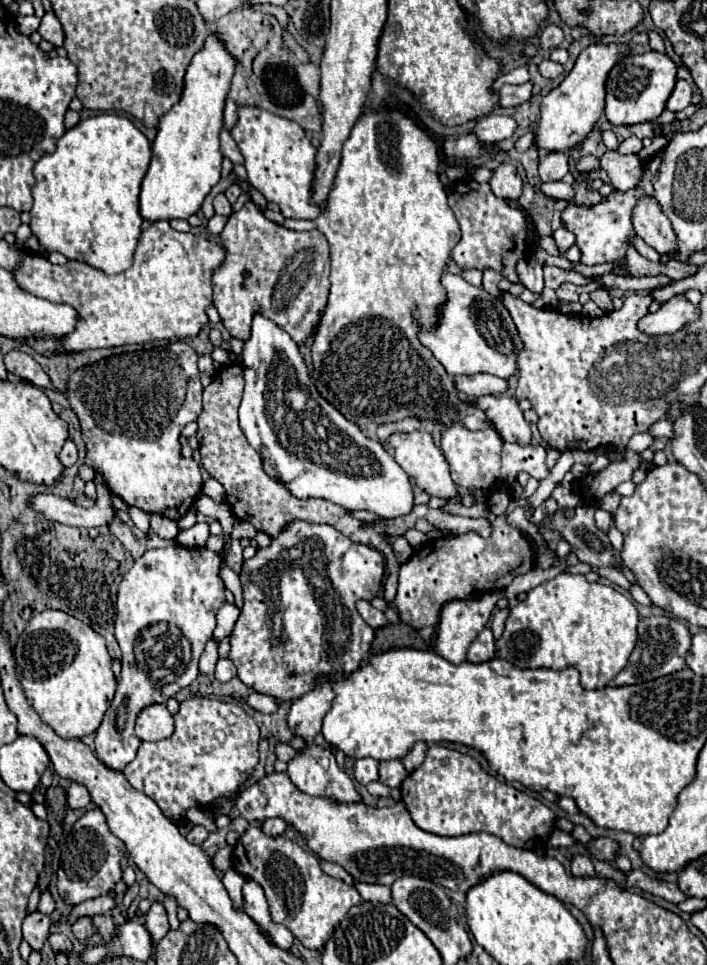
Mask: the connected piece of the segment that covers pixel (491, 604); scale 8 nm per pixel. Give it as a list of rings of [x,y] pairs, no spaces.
[[[487,593],[481,599],[465,599],[465,601],[445,603],[443,611],[439,615],[439,623],[437,623],[437,641],[435,641],[437,653],[451,663],[463,663],[471,641],[485,629],[491,613],[495,609],[497,599],[499,599],[499,593]]]

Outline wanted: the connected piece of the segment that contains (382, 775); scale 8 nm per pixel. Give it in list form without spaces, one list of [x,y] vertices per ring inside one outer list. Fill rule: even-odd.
[[[391,759],[391,761],[379,761],[379,781],[389,785],[389,787],[401,787],[403,779],[409,773],[405,771],[405,767],[401,765],[399,759]]]

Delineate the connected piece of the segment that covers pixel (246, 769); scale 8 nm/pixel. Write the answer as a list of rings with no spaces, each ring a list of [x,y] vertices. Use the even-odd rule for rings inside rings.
[[[191,697],[181,703],[181,709],[175,713],[175,731],[169,739],[155,741],[155,743],[141,743],[137,757],[127,763],[123,775],[127,781],[151,797],[163,815],[169,819],[183,819],[185,809],[189,807],[209,807],[217,797],[233,795],[251,775],[253,767],[259,761],[259,727],[251,715],[243,711],[243,707],[235,703],[225,703],[209,697]]]

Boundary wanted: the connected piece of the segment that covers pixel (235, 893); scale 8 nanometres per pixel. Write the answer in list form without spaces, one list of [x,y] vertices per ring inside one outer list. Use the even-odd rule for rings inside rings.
[[[227,871],[223,875],[223,885],[227,889],[227,893],[231,895],[231,901],[235,903],[235,907],[239,907],[239,911],[243,911],[243,895],[241,895],[241,885],[243,885],[243,877],[237,871]]]

